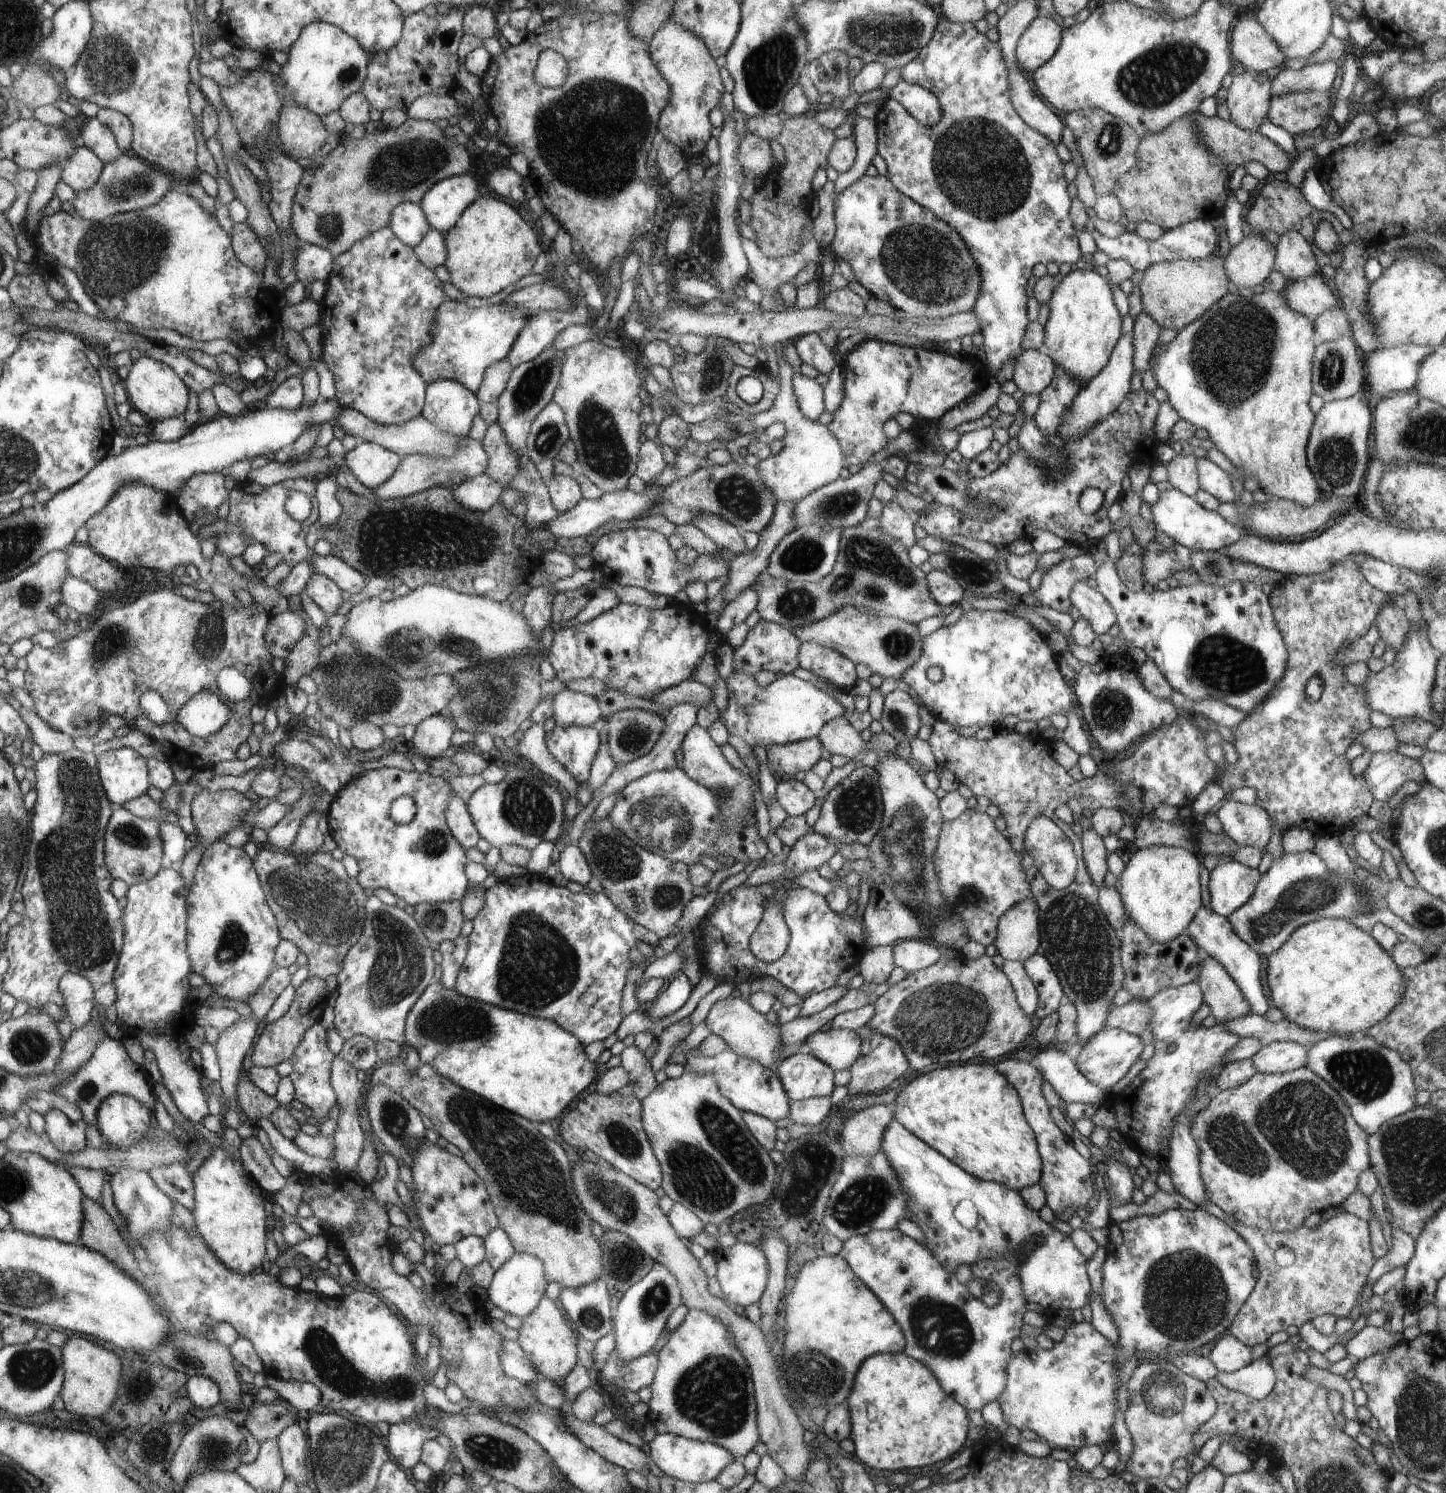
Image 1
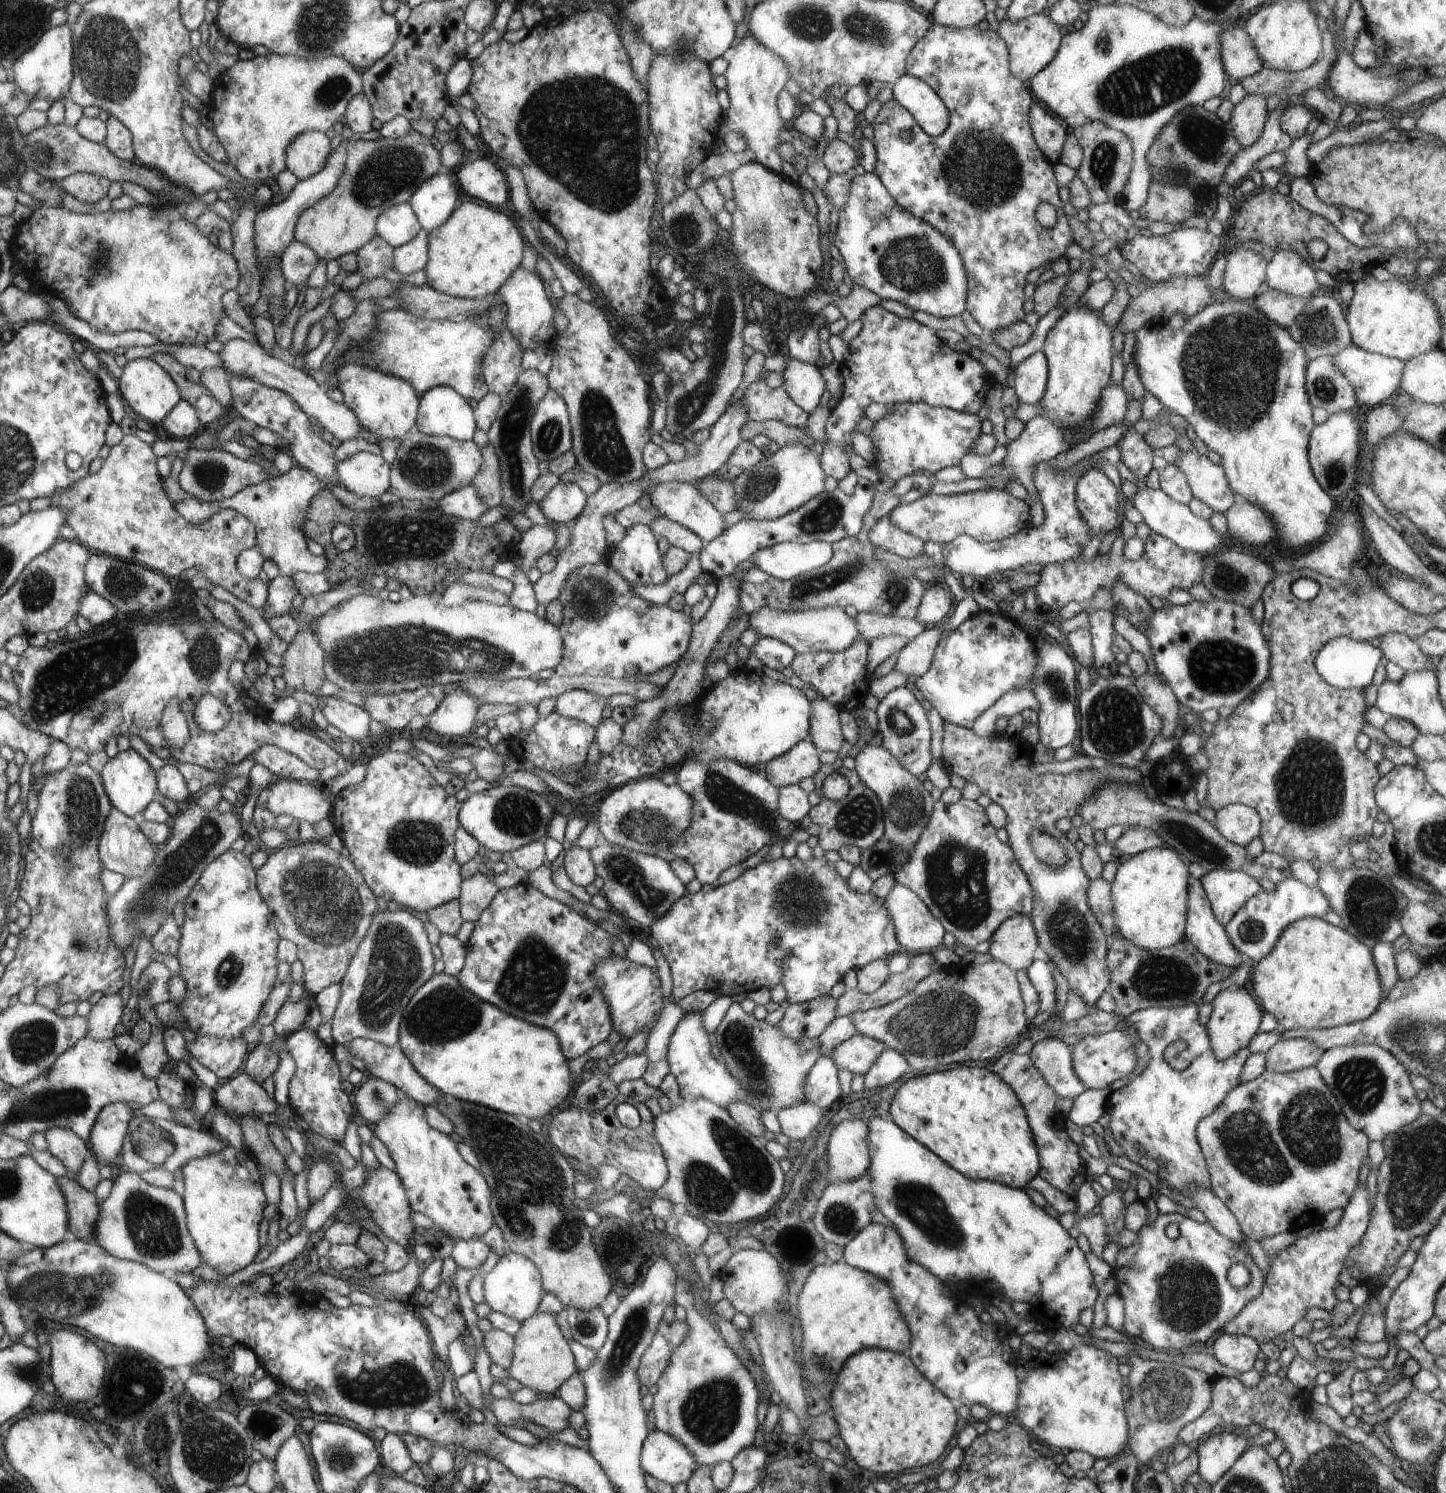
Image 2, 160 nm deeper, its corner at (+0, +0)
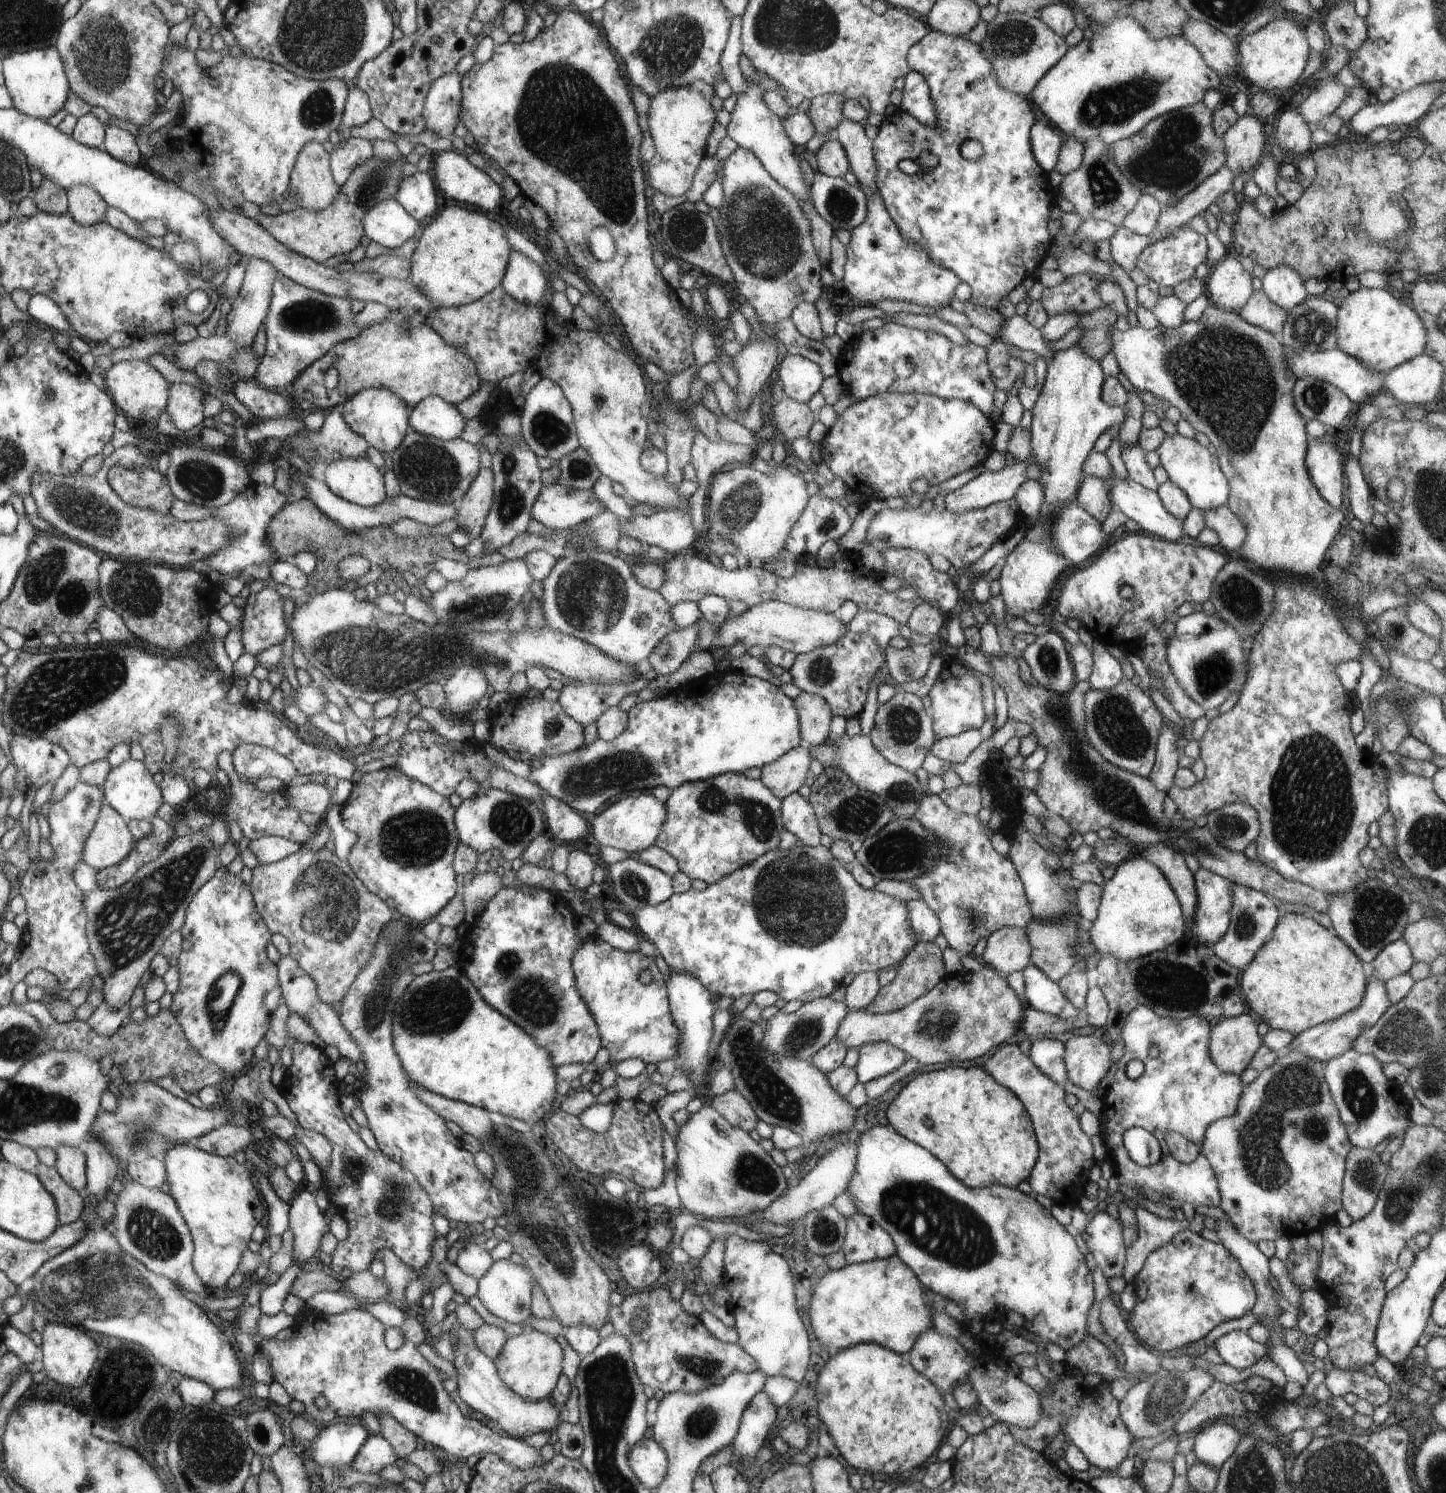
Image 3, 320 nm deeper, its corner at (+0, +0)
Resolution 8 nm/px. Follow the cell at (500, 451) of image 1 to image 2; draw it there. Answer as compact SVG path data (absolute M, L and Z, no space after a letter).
M492 444L484 446L483 463L484 466L471 486L478 488L478 492L482 494L482 499L489 509L501 504L503 494L502 468L500 468L500 460Z

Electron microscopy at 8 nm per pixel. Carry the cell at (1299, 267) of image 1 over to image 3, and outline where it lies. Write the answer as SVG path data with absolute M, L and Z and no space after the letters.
M1287 266L1267 271L1261 281L1264 294L1288 314L1308 296L1301 275Z

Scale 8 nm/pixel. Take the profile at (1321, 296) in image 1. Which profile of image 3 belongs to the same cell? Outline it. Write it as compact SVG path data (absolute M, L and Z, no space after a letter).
M1262 290L1253 291L1248 302L1237 311L1252 326L1260 327L1279 337L1283 332L1284 323L1290 318L1290 314L1273 303Z

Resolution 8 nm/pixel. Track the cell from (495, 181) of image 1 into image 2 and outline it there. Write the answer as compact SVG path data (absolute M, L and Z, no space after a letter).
M487 157L460 163L452 173L459 180L464 195L476 198L476 201L488 202L496 209L508 202L510 190L506 173L489 162Z

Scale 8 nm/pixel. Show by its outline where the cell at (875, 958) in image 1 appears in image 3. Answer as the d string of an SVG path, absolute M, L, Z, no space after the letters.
M866 971L858 973L853 982L846 986L844 1004L848 1007L848 1012L862 1010L880 992L879 972Z

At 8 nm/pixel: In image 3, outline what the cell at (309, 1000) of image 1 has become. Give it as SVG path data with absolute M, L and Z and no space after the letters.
M265 1059L256 1061L244 1075L235 1078L232 1098L238 1103L246 1100L250 1104L255 1104L259 1108L262 1100L270 1099L276 1104L278 1114L288 1118L295 1127L299 1127L296 1115L289 1107L288 1101L283 1097L283 1094L270 1081L272 1074L272 1065Z

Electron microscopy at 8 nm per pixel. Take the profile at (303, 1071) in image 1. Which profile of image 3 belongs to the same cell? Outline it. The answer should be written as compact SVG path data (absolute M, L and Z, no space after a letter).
M297 1041L292 1046L292 1064L286 1068L285 1075L277 1089L288 1101L289 1107L296 1115L299 1127L318 1131L328 1137L332 1143L333 1151L328 1166L323 1172L323 1184L319 1193L323 1202L330 1201L337 1208L337 1214L347 1222L349 1235L345 1241L338 1241L332 1252L332 1264L327 1270L333 1275L339 1274L343 1268L352 1273L368 1271L370 1263L384 1251L393 1252L411 1269L421 1272L424 1266L431 1261L432 1245L436 1240L436 1232L432 1226L434 1216L431 1195L424 1190L418 1179L404 1168L395 1159L384 1154L380 1149L370 1149L360 1135L347 1124L342 1109L340 1109L339 1086L334 1065L316 1045Z

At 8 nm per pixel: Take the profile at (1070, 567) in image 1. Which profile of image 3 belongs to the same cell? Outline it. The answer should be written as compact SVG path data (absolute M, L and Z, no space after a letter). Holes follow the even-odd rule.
M1121 532L1110 542L1102 551L1102 554L1094 557L1093 560L1084 566L1073 568L1070 577L1062 590L1058 599L1057 610L1062 616L1076 618L1082 627L1089 629L1093 638L1104 645L1116 645L1127 654L1140 656L1146 665L1150 676L1158 678L1162 682L1161 692L1174 706L1183 719L1198 720L1205 716L1205 710L1196 704L1178 684L1170 665L1167 661L1167 640L1166 635L1162 634L1160 626L1167 618L1176 612L1186 601L1207 603L1210 600L1211 586L1217 572L1230 560L1228 554L1220 554L1216 550L1205 548L1197 541L1176 540L1174 542L1163 538L1149 535L1148 533L1139 534L1138 532ZM1123 586L1130 586L1134 591L1132 598L1123 598L1120 594Z

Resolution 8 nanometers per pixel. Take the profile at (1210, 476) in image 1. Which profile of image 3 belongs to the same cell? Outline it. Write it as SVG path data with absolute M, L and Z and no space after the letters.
M1165 433L1165 439L1156 452L1160 458L1159 465L1166 470L1168 480L1186 493L1193 508L1205 511L1227 504L1229 482L1212 450L1202 446L1196 439L1184 437L1180 433Z

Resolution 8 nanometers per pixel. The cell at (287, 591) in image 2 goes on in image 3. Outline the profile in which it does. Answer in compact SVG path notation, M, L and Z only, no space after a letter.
M264 587L246 599L241 627L243 649L249 655L255 657L284 642L288 632L283 599L272 587Z

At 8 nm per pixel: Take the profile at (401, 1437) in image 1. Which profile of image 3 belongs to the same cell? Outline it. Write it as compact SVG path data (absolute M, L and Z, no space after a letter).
M375 1434L368 1438L368 1442L359 1450L351 1468L352 1471L369 1475L377 1473L389 1464L400 1462L394 1447L381 1434Z

